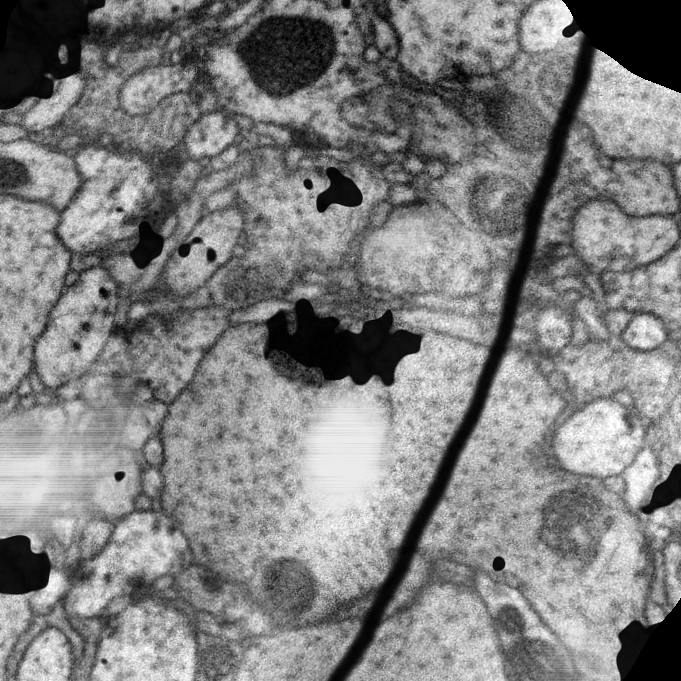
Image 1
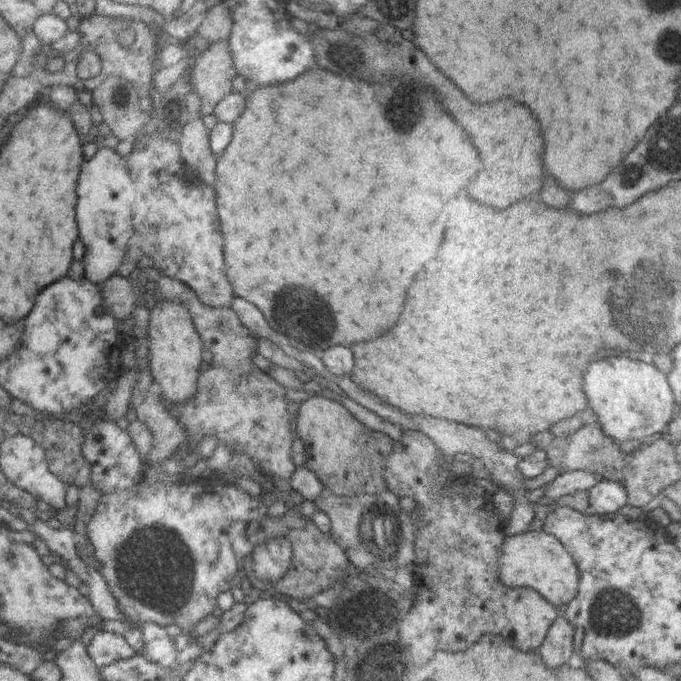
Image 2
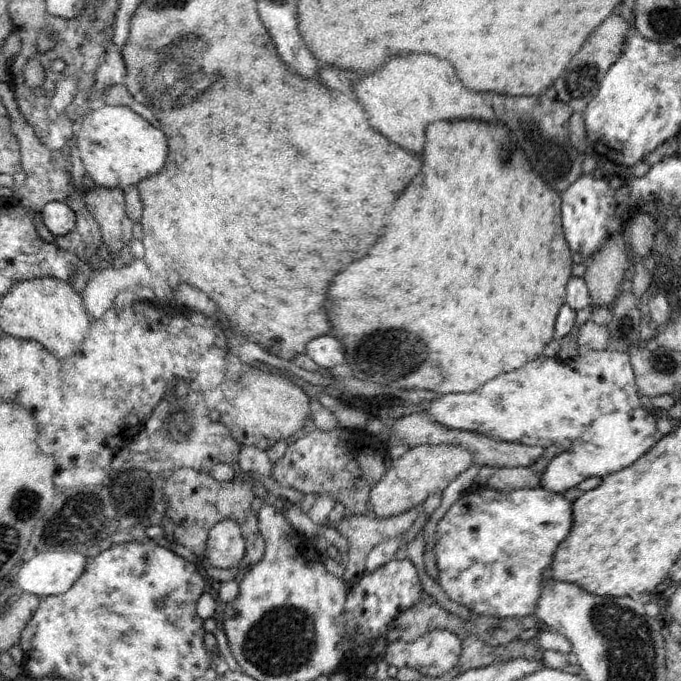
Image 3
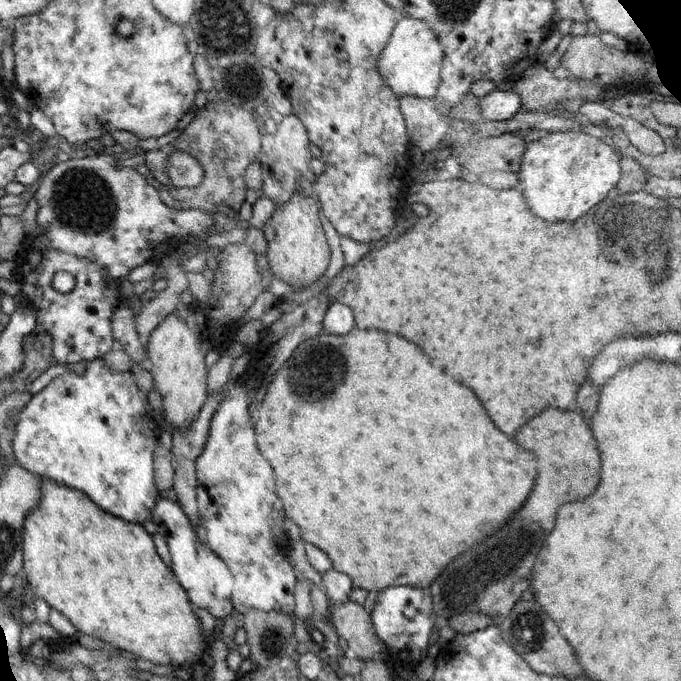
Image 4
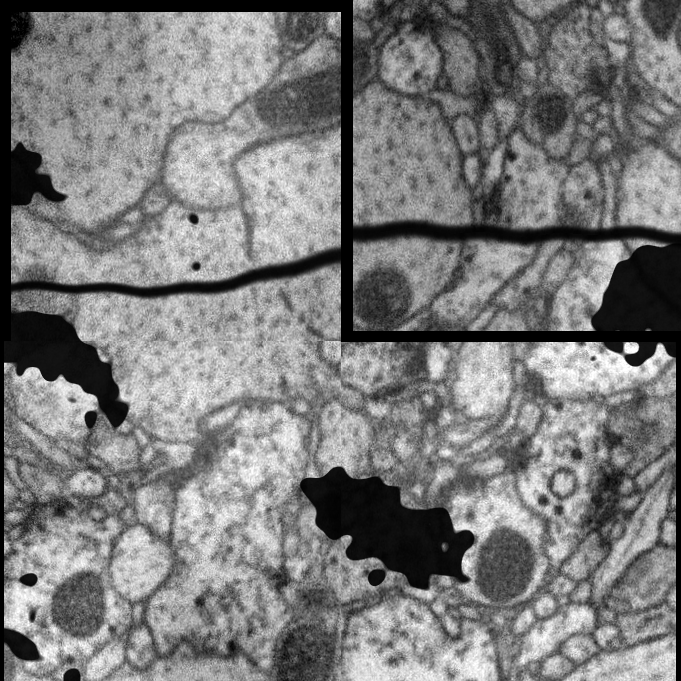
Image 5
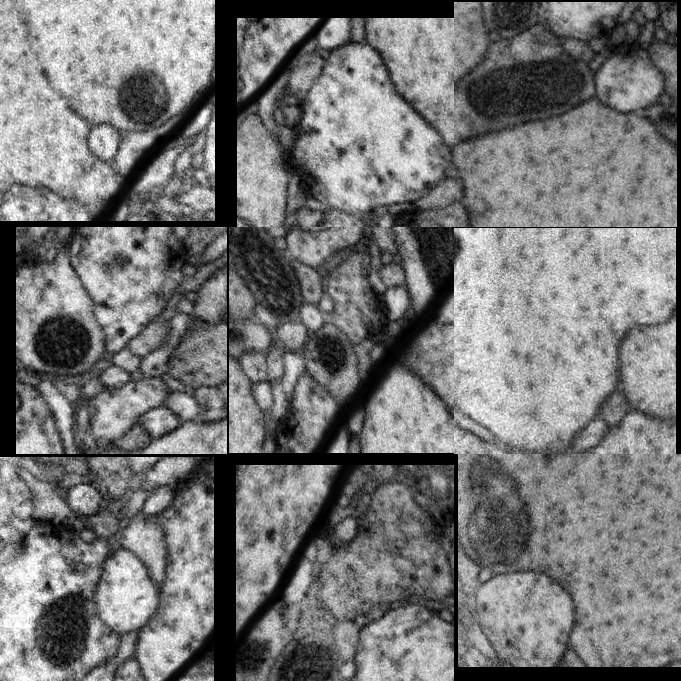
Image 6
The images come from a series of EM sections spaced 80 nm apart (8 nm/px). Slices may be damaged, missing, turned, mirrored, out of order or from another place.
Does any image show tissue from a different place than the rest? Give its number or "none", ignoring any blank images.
none

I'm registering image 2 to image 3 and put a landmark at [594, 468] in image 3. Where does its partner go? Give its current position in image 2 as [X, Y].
[92, 233]

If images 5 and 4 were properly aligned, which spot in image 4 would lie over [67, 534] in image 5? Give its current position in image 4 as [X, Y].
[499, 50]

